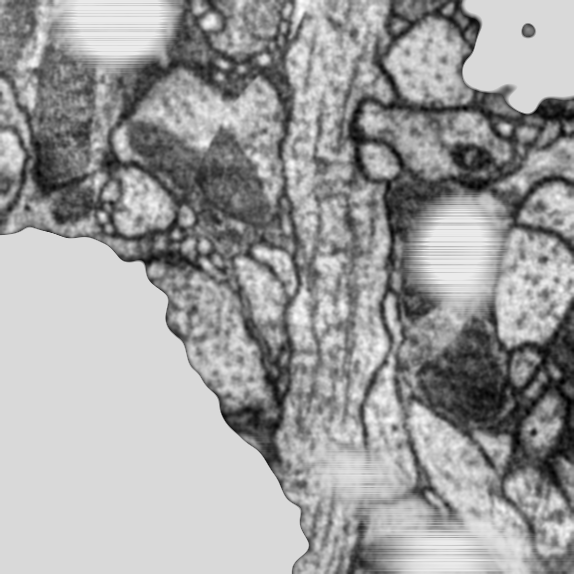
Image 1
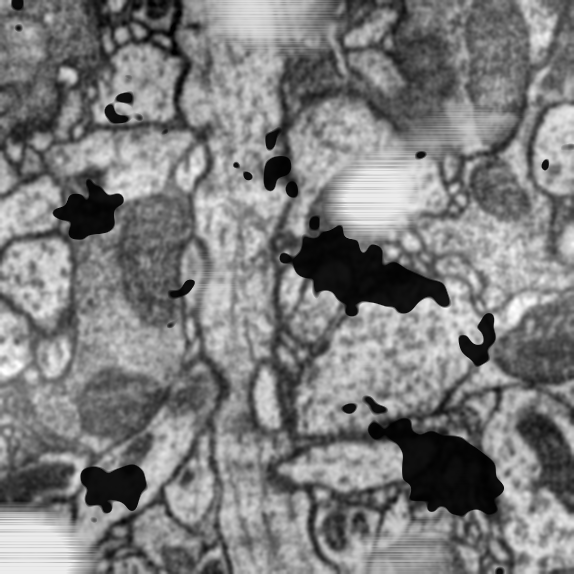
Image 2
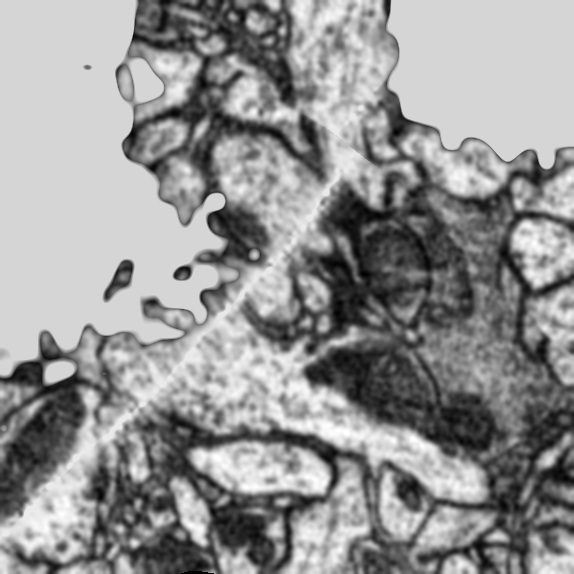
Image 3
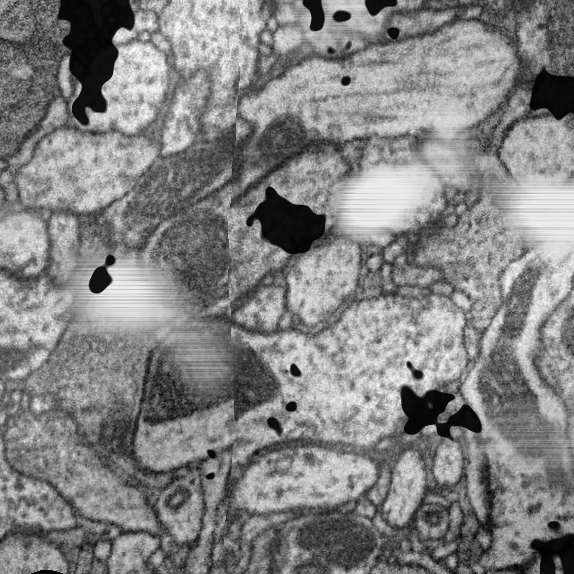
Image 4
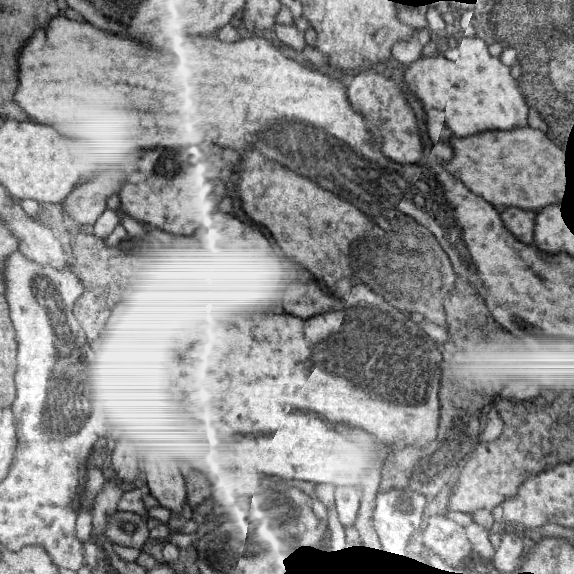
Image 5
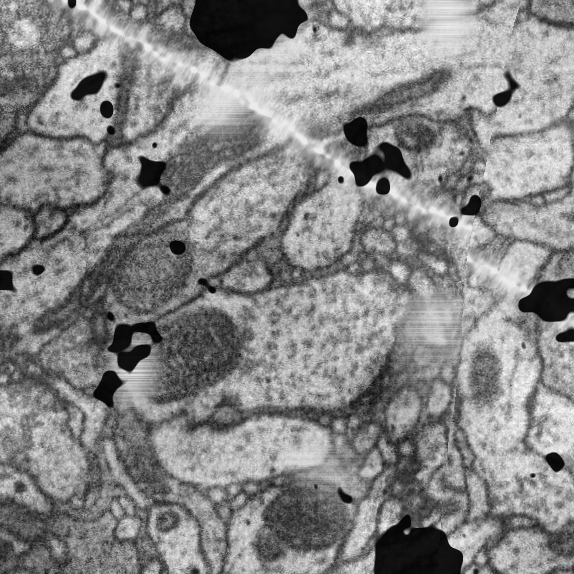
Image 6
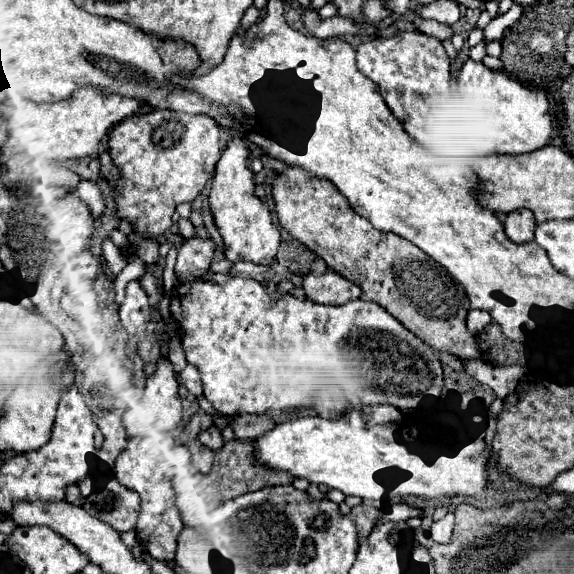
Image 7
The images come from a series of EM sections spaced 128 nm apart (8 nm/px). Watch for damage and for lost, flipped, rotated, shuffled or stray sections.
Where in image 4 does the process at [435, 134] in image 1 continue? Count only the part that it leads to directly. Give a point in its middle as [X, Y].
[71, 171]

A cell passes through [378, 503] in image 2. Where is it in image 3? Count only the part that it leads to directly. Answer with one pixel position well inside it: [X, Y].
[205, 487]

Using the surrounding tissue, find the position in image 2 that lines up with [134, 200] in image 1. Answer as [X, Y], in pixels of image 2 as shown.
[431, 186]

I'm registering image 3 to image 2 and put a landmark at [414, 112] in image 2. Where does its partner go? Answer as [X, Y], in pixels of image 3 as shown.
[163, 127]

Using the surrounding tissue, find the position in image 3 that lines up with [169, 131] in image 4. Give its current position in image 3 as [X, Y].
[400, 128]

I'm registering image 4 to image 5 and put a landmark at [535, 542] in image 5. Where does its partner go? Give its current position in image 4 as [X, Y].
[42, 551]

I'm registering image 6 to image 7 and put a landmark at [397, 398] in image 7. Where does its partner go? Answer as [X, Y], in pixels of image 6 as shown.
[167, 389]

